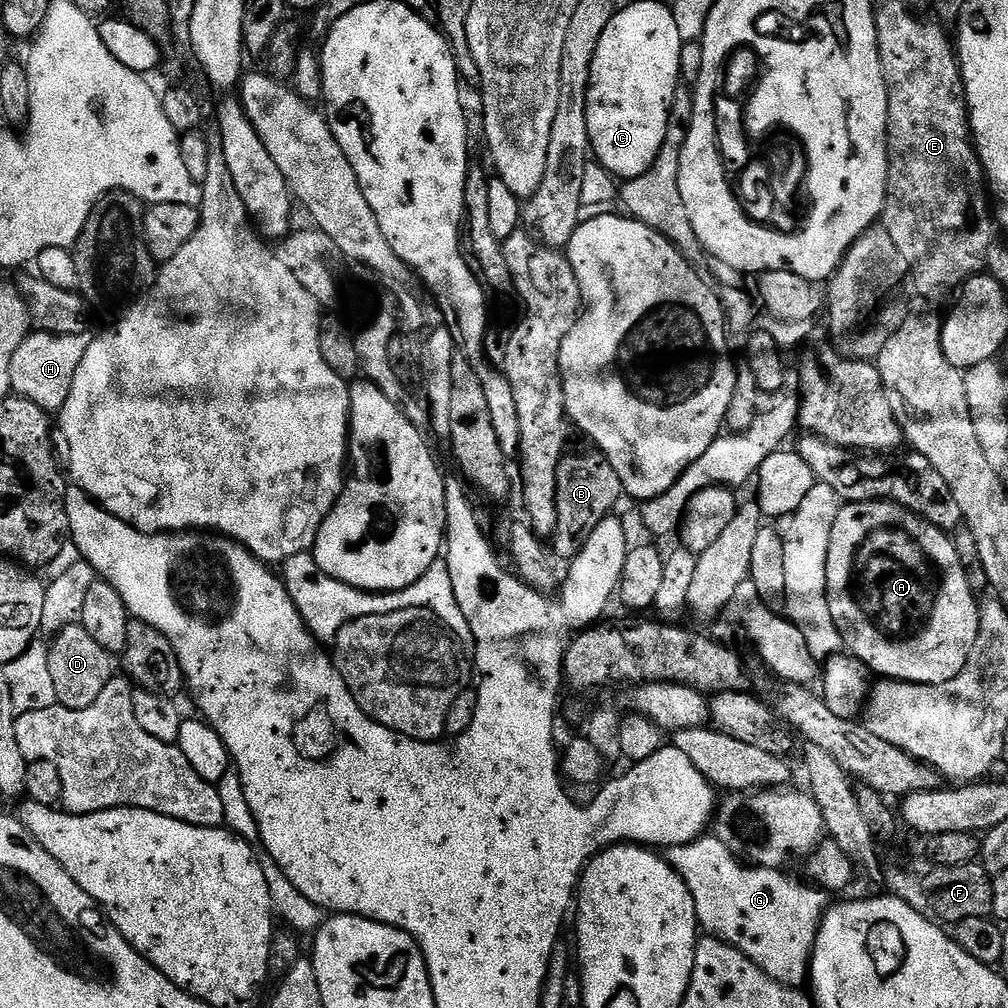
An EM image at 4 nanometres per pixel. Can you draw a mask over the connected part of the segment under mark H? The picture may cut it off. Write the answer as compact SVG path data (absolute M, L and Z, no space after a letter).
M33 331L22 346L14 350L14 358L10 362L12 392L34 402L34 406L43 412L59 414L66 406L66 398L70 398L74 374L78 374L78 366L82 366L82 358L86 358L86 350L90 350L93 339L91 331L77 336L55 336L52 332Z

